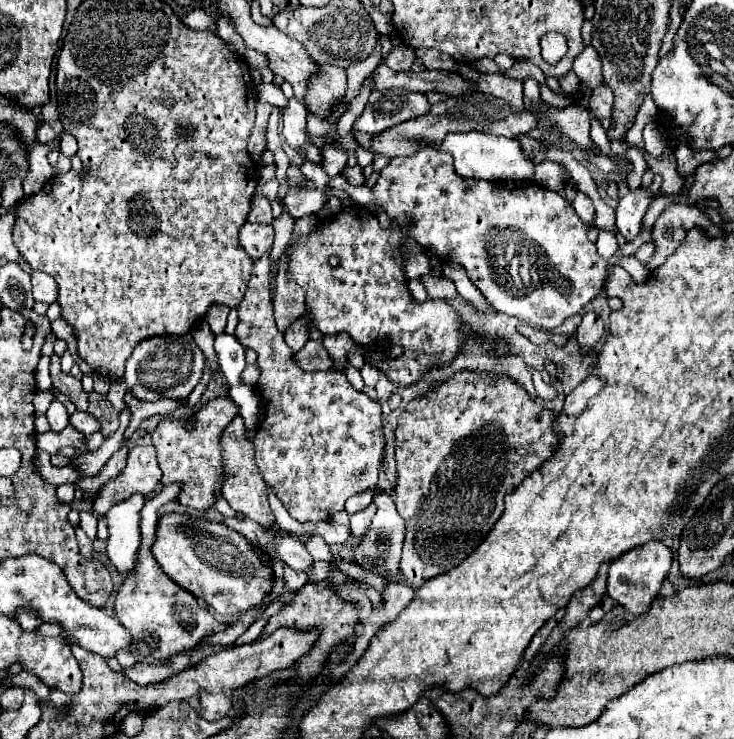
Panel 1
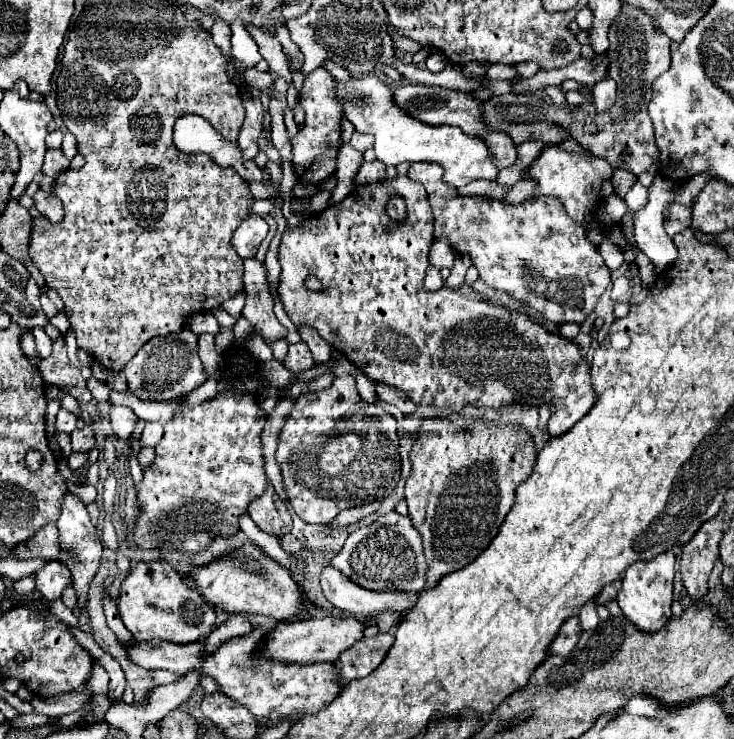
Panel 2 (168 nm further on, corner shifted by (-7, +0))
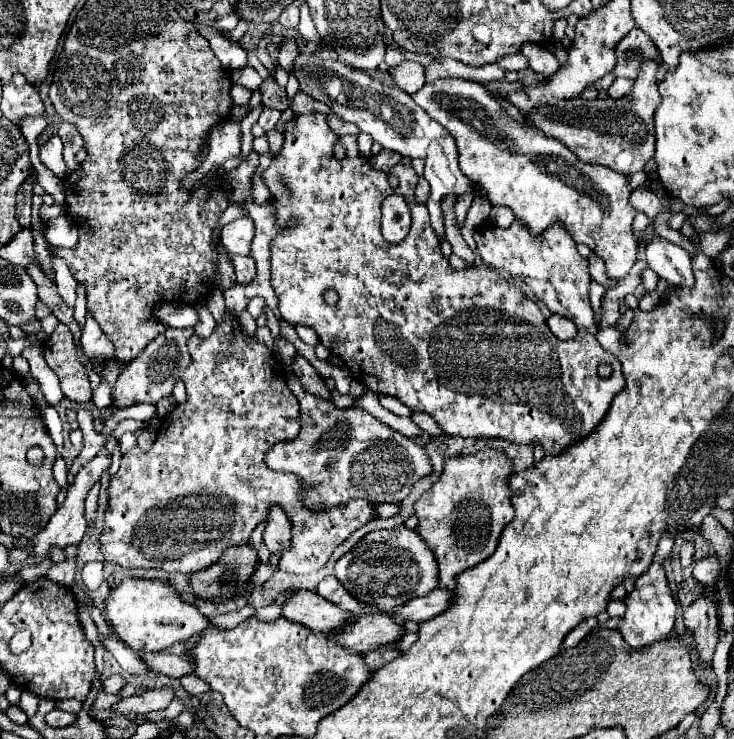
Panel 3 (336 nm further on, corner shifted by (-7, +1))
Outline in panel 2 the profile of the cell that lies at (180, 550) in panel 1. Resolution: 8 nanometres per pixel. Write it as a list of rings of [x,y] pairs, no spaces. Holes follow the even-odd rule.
[[[247,542],[205,566],[193,566],[189,576],[193,588],[205,600],[229,614],[265,614],[277,620],[297,620],[307,612],[305,598],[299,586],[293,582],[289,570],[279,566],[253,542]]]

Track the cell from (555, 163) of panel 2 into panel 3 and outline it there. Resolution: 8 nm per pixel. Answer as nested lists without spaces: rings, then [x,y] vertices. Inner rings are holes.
[[[453,77],[437,79],[433,85],[425,85],[419,93],[415,93],[413,99],[431,119],[435,119],[455,137],[459,147],[459,169],[471,181],[475,191],[485,191],[491,205],[509,207],[515,219],[523,221],[533,237],[541,237],[547,227],[561,223],[577,243],[585,243],[605,261],[607,275],[611,279],[623,279],[629,273],[637,261],[639,237],[633,233],[633,219],[637,209],[629,203],[629,197],[635,189],[629,185],[625,175],[619,175],[613,169],[605,169],[601,165],[583,163],[561,141],[547,137],[529,123],[515,121],[481,83]]]

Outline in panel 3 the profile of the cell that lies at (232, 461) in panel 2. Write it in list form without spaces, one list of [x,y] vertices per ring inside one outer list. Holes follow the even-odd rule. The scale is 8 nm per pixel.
[[[225,313],[209,337],[193,335],[187,347],[191,355],[191,365],[183,371],[187,401],[163,417],[157,439],[147,453],[135,447],[123,455],[119,473],[109,483],[105,527],[99,537],[105,561],[127,569],[141,567],[179,573],[207,569],[219,561],[225,549],[245,545],[269,509],[279,505],[293,521],[291,549],[283,551],[279,569],[293,575],[319,571],[353,531],[379,519],[375,505],[371,505],[371,501],[349,501],[347,505],[323,511],[307,509],[307,505],[303,505],[303,481],[291,473],[271,471],[265,465],[263,457],[271,445],[291,441],[299,435],[299,403],[289,391],[285,371],[281,371],[275,355],[265,343],[257,341],[257,337],[245,335],[237,317]]]

